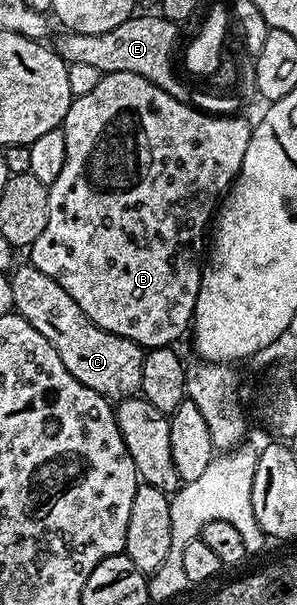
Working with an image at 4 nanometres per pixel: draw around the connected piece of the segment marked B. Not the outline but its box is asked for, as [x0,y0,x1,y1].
[31,74,253,349]

